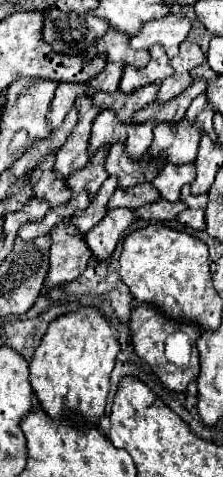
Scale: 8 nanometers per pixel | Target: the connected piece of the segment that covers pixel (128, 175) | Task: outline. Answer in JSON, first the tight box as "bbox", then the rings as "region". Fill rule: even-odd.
{"bbox":[105,142,165,188],"region":[[[115,142],[109,148],[105,168],[111,176],[119,178],[121,188],[129,188],[129,186],[135,186],[135,184],[141,184],[145,180],[155,178],[155,174],[159,174],[159,170],[163,168],[163,164],[165,164],[163,156],[153,158],[153,160],[143,160],[143,156],[129,158],[125,152],[125,144]]]}

